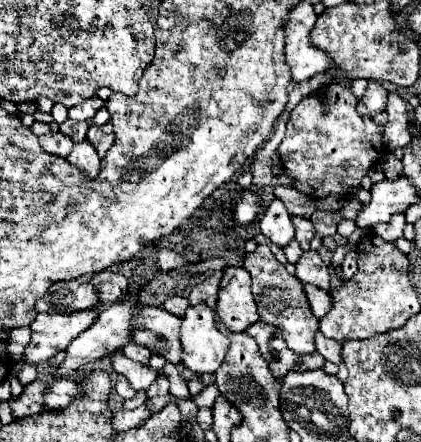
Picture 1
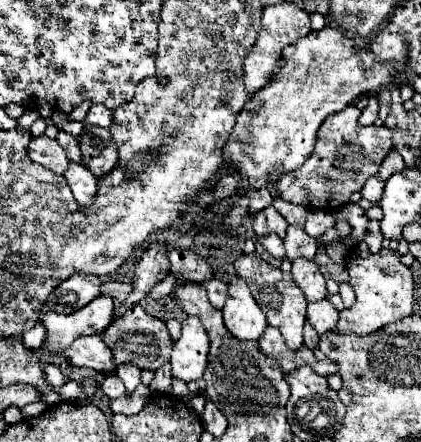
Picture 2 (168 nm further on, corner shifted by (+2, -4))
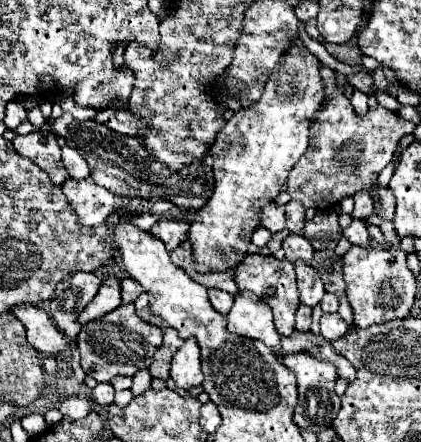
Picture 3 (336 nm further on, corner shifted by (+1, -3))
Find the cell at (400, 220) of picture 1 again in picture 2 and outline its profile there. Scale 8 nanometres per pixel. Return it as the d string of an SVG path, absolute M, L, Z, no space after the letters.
M371 220L371 222L369 222L369 226L367 226L367 234L365 234L365 238L363 238L363 240L367 242L367 246L369 246L369 250L371 250L371 252L381 250L383 234L381 234L379 222L375 222L375 220Z

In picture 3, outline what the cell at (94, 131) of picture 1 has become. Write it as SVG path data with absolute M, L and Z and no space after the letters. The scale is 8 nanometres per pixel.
M62 113L60 119L48 121L52 131L66 139L68 147L74 147L88 163L90 177L104 189L108 189L114 195L122 197L142 197L142 199L168 199L180 209L200 209L214 191L214 177L212 167L206 161L194 161L188 167L180 169L184 173L184 179L170 179L172 171L164 167L160 161L156 161L152 155L146 153L140 139L128 139L126 135L116 135L116 131L108 131L98 121L76 121L72 113Z

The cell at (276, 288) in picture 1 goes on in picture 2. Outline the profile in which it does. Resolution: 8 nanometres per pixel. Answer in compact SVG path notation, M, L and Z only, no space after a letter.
M243 254L243 256L239 256L235 260L235 272L237 272L237 276L245 278L253 298L257 300L257 304L265 312L269 324L281 330L287 346L291 350L299 350L303 346L303 322L305 322L307 300L305 300L303 292L297 288L293 276L285 274L281 268L271 266L259 254Z

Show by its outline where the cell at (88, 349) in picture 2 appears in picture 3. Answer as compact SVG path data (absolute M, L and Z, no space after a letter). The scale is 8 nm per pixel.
M18 305L12 313L22 321L28 333L28 343L34 349L48 355L56 355L56 353L68 353L76 347L78 337L70 339L64 331L60 331L46 315L46 311L32 305Z

